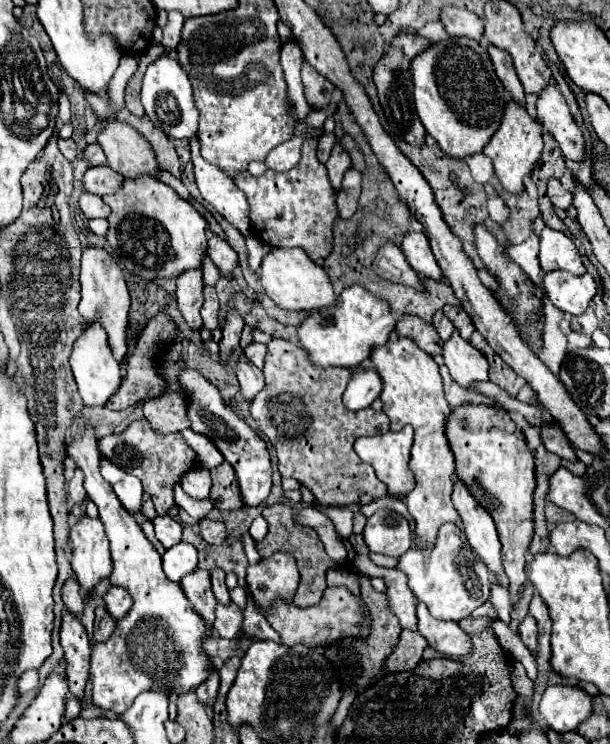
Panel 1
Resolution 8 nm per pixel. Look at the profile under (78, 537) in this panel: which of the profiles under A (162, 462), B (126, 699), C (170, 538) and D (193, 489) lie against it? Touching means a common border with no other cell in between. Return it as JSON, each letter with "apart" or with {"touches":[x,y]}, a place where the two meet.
{"A":"apart","B":{"touches":[108,545]},"C":"apart","D":"apart"}

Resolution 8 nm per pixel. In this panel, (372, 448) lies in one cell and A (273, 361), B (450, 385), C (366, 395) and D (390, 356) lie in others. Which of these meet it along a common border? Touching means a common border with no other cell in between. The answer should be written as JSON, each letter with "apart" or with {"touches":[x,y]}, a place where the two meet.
{"A":{"touches":[367,462]},"B":"apart","C":"apart","D":{"touches":[410,454]}}

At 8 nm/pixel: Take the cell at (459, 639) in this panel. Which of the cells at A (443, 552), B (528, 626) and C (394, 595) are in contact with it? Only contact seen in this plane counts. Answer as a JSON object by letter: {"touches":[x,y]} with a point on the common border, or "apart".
{"A":{"touches":[435,616]},"B":"apart","C":{"touches":[416,615]}}

